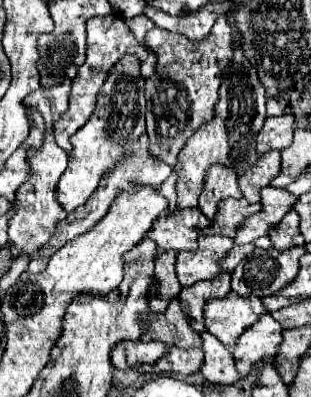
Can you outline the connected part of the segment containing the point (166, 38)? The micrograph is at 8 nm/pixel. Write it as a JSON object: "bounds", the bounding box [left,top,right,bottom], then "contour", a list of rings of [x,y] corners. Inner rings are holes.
{"bounds":[145,17,231,167],"contour":[[[219,17],[205,41],[189,41],[183,35],[151,29],[145,35],[147,47],[157,55],[157,75],[145,83],[145,99],[147,99],[147,137],[151,155],[155,159],[163,159],[169,167],[175,167],[179,151],[185,147],[187,139],[215,115],[215,103],[219,101],[219,83],[223,83],[223,67],[231,63],[231,25],[225,17]]]}

